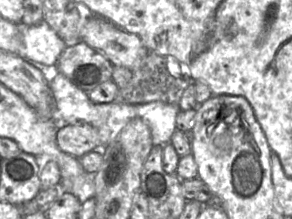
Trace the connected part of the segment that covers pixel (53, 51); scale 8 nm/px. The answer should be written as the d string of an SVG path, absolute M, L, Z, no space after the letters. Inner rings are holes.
M46 21L27 26L21 23L21 55L29 61L56 65L66 48L65 42Z

